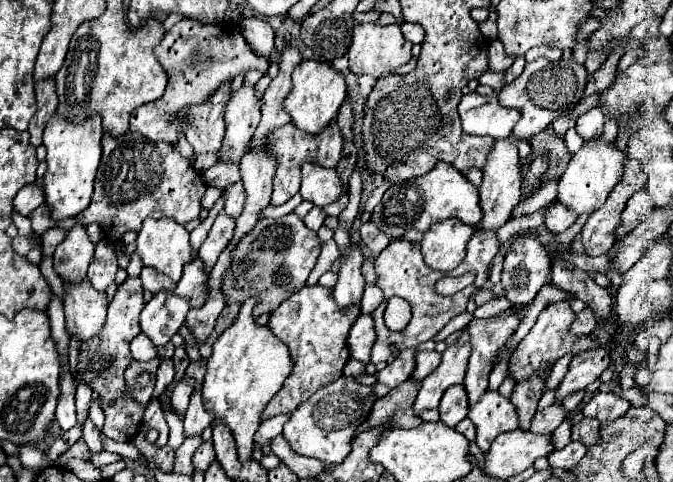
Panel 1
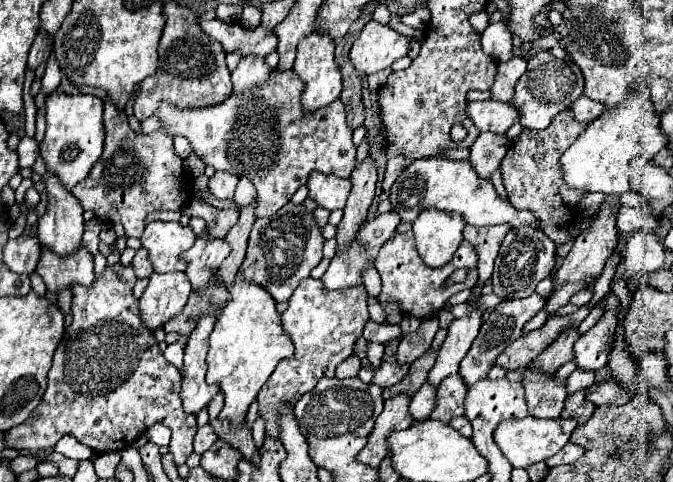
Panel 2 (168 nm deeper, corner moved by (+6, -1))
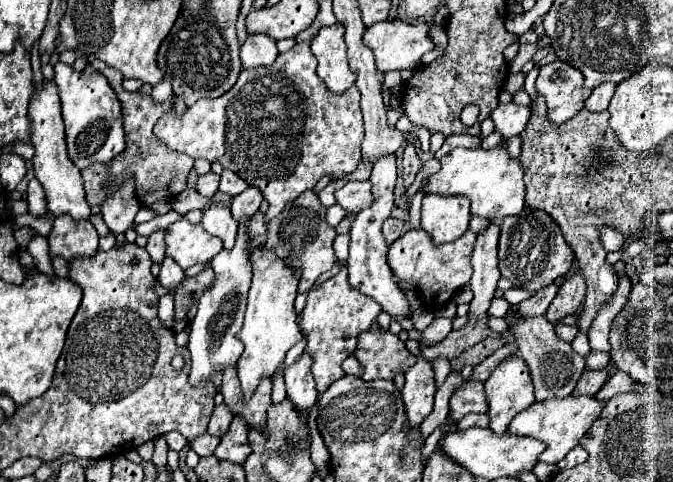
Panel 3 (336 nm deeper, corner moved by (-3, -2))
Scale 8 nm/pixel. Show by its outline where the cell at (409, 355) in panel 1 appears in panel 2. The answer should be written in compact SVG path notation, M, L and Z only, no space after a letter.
M433 316L433 318L421 320L421 326L419 326L417 332L403 336L401 342L399 342L399 350L397 350L399 362L411 364L415 358L425 354L427 348L431 346L431 342L433 342L437 328L439 328L439 320L437 320L437 316Z

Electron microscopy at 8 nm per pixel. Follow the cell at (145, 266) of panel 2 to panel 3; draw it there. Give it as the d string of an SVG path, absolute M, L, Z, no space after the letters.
M156 231L148 237L148 245L146 245L146 251L150 255L150 259L154 263L162 263L164 257L166 257L166 243L164 243L164 231Z

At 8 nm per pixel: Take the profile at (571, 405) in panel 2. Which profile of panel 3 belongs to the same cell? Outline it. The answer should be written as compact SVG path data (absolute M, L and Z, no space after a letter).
M602 369L602 371L584 371L582 377L580 377L580 381L578 381L578 385L574 387L572 395L588 395L588 397L594 397L600 391L600 387L604 385L606 377L608 377L606 369Z

